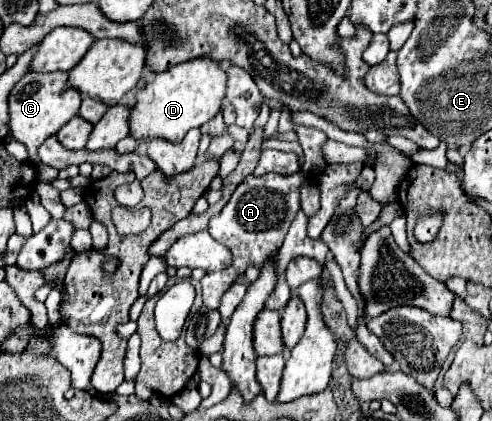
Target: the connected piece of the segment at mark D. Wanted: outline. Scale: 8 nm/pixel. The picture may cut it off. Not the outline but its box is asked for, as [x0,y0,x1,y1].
[128,57,226,143]

